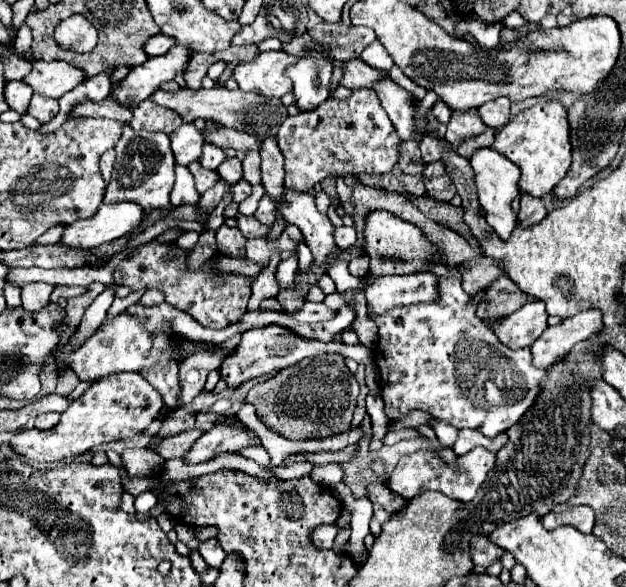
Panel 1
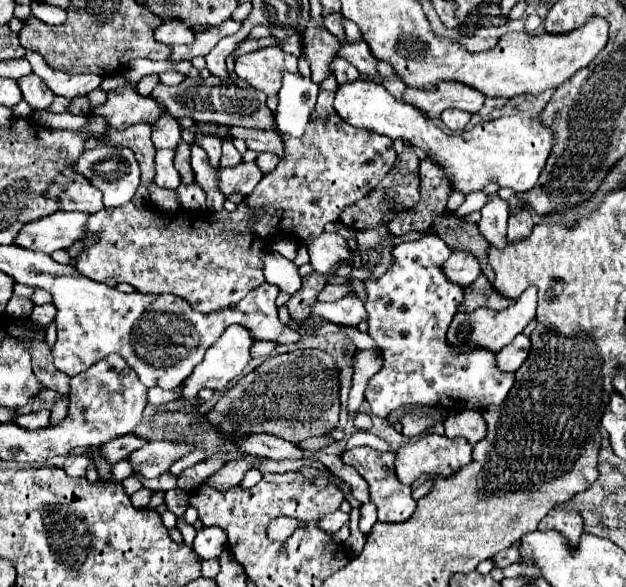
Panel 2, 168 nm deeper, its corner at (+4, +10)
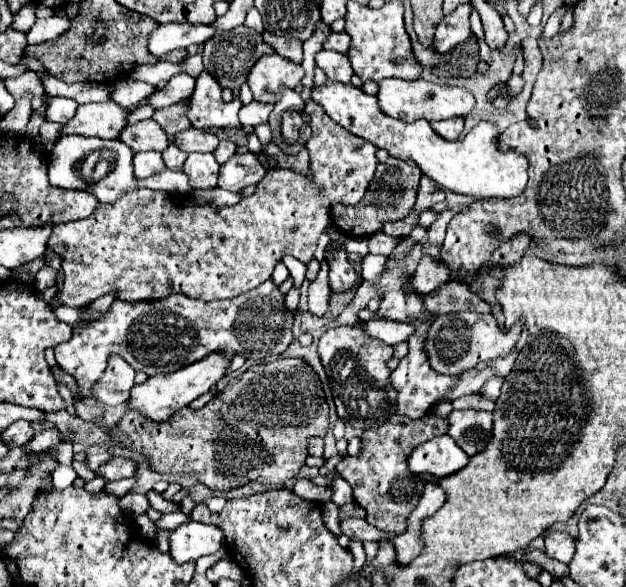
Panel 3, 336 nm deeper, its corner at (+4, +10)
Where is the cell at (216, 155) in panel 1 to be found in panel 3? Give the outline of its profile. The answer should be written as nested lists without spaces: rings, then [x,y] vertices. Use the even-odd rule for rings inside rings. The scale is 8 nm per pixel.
[[[188,154],[188,160],[184,164],[184,172],[190,178],[192,188],[216,188],[218,180],[218,168],[214,154]]]

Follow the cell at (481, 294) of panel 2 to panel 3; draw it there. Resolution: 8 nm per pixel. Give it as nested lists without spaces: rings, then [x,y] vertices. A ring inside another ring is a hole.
[[[448,282],[446,286],[440,286],[438,290],[430,292],[424,300],[424,306],[434,316],[472,310],[472,308],[474,312],[482,312],[482,314],[490,312],[490,306],[484,300],[480,300],[480,296],[476,296],[468,286],[460,282]]]

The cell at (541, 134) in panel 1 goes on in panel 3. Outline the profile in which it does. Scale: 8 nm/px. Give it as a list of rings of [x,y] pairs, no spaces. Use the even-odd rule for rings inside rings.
[[[326,80],[322,86],[312,88],[312,100],[318,102],[324,112],[354,136],[372,142],[376,148],[386,150],[400,160],[412,160],[420,166],[422,174],[432,178],[440,188],[472,198],[514,198],[520,196],[528,182],[528,158],[516,152],[498,150],[498,132],[490,122],[480,122],[460,142],[440,138],[426,120],[414,124],[396,120],[380,112],[374,96],[364,94],[352,84]]]

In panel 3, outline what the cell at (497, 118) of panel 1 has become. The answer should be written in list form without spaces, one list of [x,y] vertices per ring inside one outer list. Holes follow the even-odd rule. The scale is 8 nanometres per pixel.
[[[386,78],[378,84],[378,108],[384,114],[390,114],[392,118],[402,118],[404,122],[416,122],[420,118],[432,122],[432,120],[444,120],[454,116],[466,116],[474,108],[474,96],[456,86],[438,86],[434,82],[426,80],[400,80],[400,78]]]

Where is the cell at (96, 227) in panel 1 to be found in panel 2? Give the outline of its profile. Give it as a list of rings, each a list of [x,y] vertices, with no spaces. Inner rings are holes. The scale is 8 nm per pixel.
[[[66,210],[54,212],[42,220],[26,224],[16,238],[16,244],[44,254],[70,248],[86,234],[88,218],[90,214],[82,212],[66,212]]]

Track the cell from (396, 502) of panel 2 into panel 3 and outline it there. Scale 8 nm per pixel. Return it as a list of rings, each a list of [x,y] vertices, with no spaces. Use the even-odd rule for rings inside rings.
[[[428,414],[422,420],[410,420],[392,416],[386,424],[366,430],[362,440],[362,450],[358,456],[344,456],[336,464],[336,472],[352,486],[354,502],[366,510],[366,522],[376,526],[378,530],[390,532],[390,534],[402,534],[406,530],[406,518],[416,508],[422,490],[424,480],[416,474],[410,474],[408,470],[408,456],[416,446],[422,442],[446,434],[448,430],[448,418],[438,414]]]

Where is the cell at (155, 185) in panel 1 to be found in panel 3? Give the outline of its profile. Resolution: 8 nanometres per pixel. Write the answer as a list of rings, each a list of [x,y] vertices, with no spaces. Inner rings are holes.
[[[64,136],[48,156],[48,180],[56,188],[84,190],[100,202],[116,202],[126,190],[140,186],[132,174],[132,150],[120,140],[98,140],[86,136]]]

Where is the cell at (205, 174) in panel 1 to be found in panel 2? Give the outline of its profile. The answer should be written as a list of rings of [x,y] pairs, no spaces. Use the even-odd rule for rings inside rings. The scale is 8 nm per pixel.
[[[182,142],[176,148],[174,166],[182,176],[182,184],[194,184],[194,172],[192,172],[192,166],[190,166],[190,146],[186,142]]]

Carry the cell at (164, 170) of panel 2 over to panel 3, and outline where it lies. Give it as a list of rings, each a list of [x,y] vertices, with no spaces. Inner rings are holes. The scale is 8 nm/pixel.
[[[146,152],[146,154],[134,154],[134,176],[136,178],[148,178],[156,172],[162,172],[164,160],[160,152]]]

